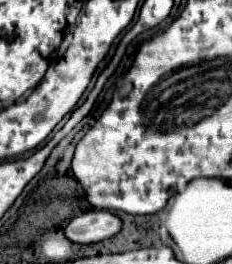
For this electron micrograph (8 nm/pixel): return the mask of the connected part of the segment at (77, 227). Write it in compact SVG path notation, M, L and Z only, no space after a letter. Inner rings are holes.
M91 210L81 216L71 218L65 226L65 238L75 244L93 244L105 238L111 238L119 232L121 220L107 210Z

